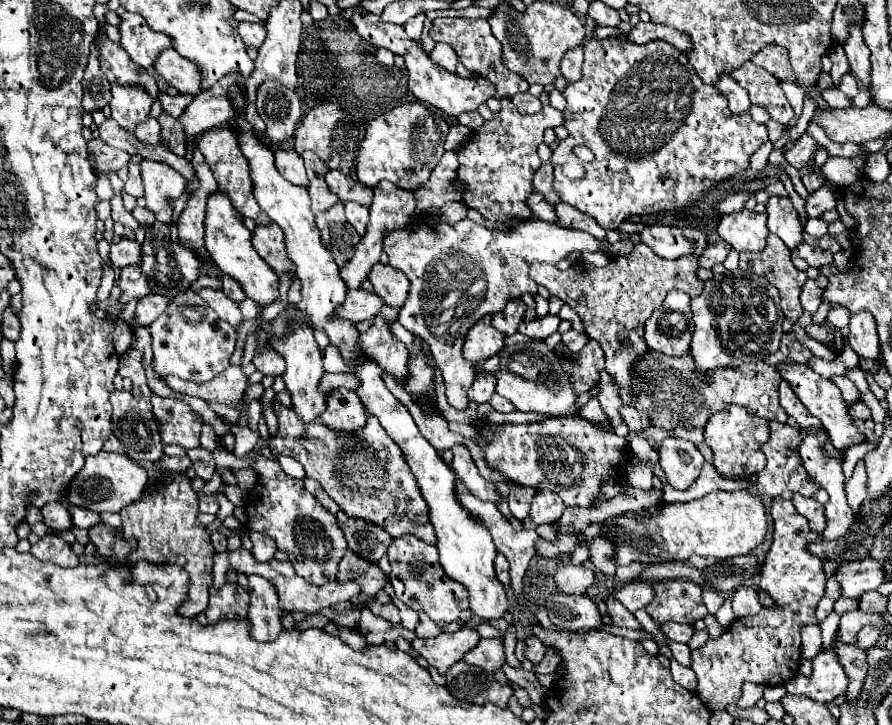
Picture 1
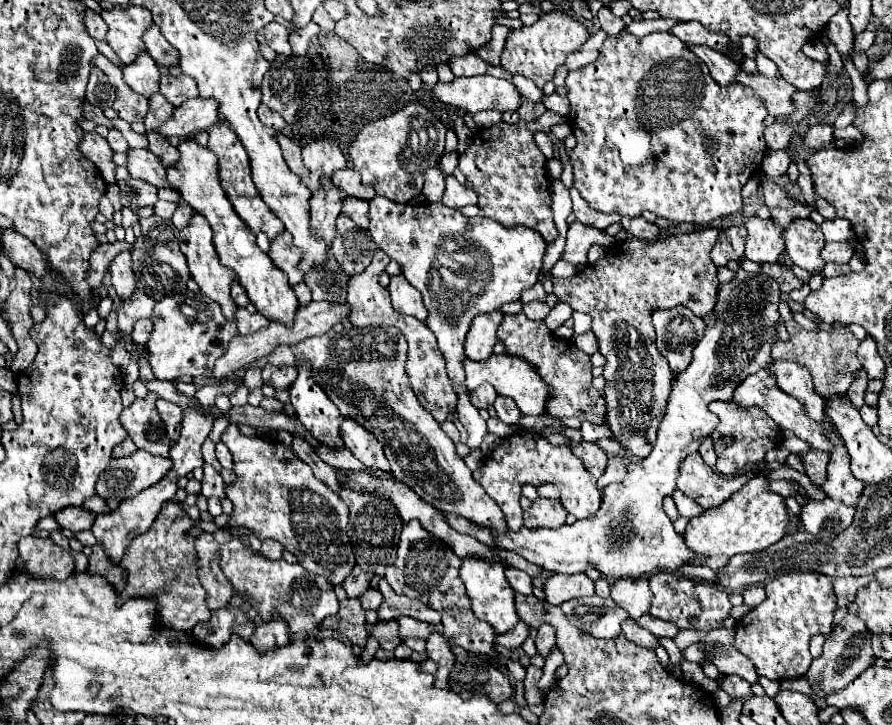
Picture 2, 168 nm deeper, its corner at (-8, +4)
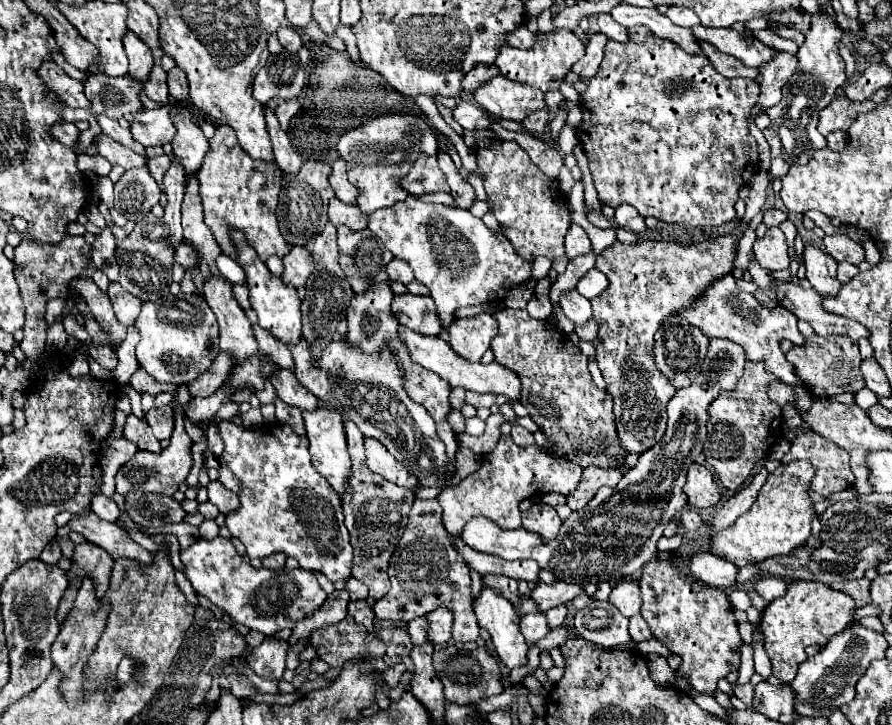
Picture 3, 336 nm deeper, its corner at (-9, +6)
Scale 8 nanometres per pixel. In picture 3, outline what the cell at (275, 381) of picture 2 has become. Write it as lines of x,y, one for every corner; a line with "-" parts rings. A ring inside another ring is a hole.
278,371
274,375
270,375
270,381
276,385
276,395
288,403
294,405
298,409
308,409
312,411
318,405
318,399
306,391
306,387
302,387
302,383
298,383
296,375
292,371

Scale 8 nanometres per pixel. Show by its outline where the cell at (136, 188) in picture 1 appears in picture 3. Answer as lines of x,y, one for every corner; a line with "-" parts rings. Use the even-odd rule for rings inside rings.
148,167
126,171
114,185
114,209
130,221
142,221
160,201
160,187

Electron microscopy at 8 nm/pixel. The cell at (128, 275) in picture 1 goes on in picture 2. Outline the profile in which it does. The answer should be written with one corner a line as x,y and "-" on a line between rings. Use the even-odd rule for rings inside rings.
121,251
111,263
109,263
109,275
111,275
111,283
117,291
119,297
129,299
131,293
137,289
135,285
135,275
131,269
131,253
129,251

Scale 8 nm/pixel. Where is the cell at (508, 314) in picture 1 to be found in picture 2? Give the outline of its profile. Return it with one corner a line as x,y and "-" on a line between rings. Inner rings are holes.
525,313
505,315
497,329
499,341
505,345
505,353
529,361
541,379
551,387
545,413
551,417
575,417
581,423
591,421
593,425
605,423
605,399
591,385
591,361
587,353
581,353
571,339
555,339
555,335
545,327
543,321
531,321

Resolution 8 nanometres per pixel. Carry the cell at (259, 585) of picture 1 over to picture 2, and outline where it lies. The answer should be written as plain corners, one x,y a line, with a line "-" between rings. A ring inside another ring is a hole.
273,617
269,625
261,625
255,629
251,641
249,641
259,653
267,653
277,647
289,645
289,629
285,629
285,621
281,617

